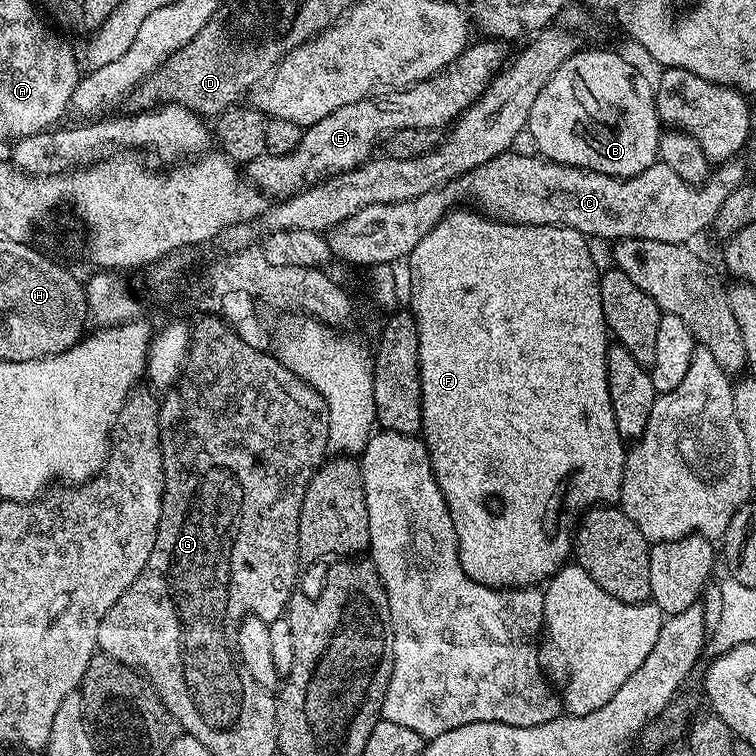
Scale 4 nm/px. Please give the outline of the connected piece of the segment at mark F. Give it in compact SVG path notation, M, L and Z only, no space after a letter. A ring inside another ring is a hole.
M453 210L441 218L438 226L434 226L434 230L430 230L430 234L426 234L426 238L422 238L422 242L418 242L406 257L408 276L412 279L410 311L418 330L420 432L432 458L432 475L452 519L462 570L471 580L485 584L487 588L527 588L555 576L565 567L573 551L577 521L588 509L615 505L620 498L626 448L621 443L610 406L606 362L610 333L602 314L601 273L596 272L596 260L588 244L586 237L573 228L558 228L554 224L510 224L476 210ZM488 500L497 500L500 509L492 512Z

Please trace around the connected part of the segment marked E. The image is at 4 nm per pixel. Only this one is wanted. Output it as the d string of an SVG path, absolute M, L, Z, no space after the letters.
M496 38L483 39L478 44L471 43L450 67L429 80L409 84L408 87L399 90L385 91L380 94L384 96L378 97L377 100L365 98L358 102L350 102L346 106L338 106L338 110L326 114L326 118L304 129L298 146L290 154L265 154L254 158L246 166L247 179L269 197L284 198L289 194L299 193L309 182L319 181L329 174L350 172L363 164L373 155L372 143L375 142L376 136L382 135L383 132L395 134L398 130L411 128L447 129L480 99L489 84L505 67L504 59L507 58L508 52L500 45L503 43Z

